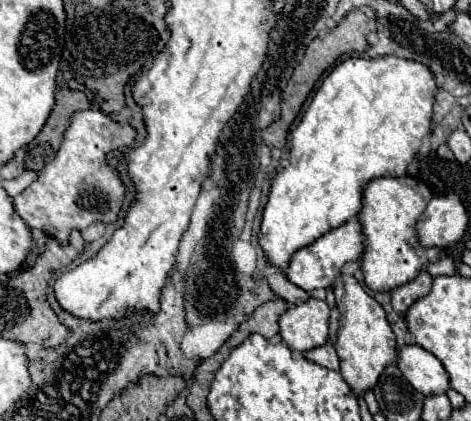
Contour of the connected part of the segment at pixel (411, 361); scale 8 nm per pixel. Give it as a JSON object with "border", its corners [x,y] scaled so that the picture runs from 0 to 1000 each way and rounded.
{"border":[[[890,819],[847,829],[847,876],[898,938],[936,938],[953,929],[953,891],[941,862]]]}

